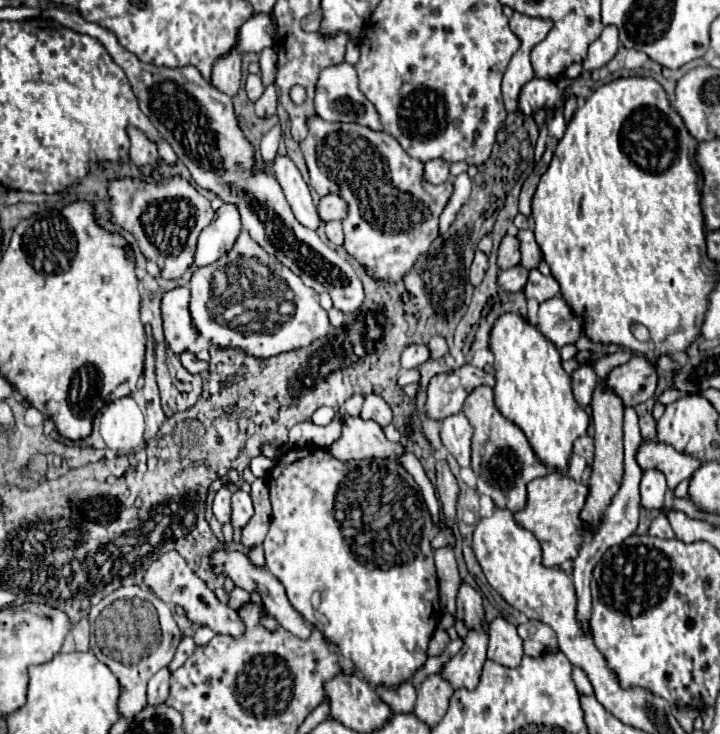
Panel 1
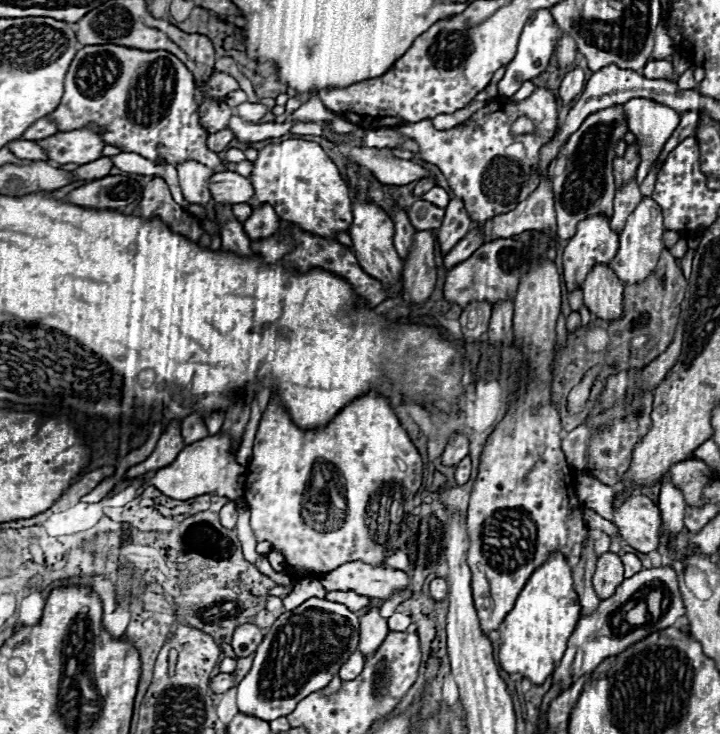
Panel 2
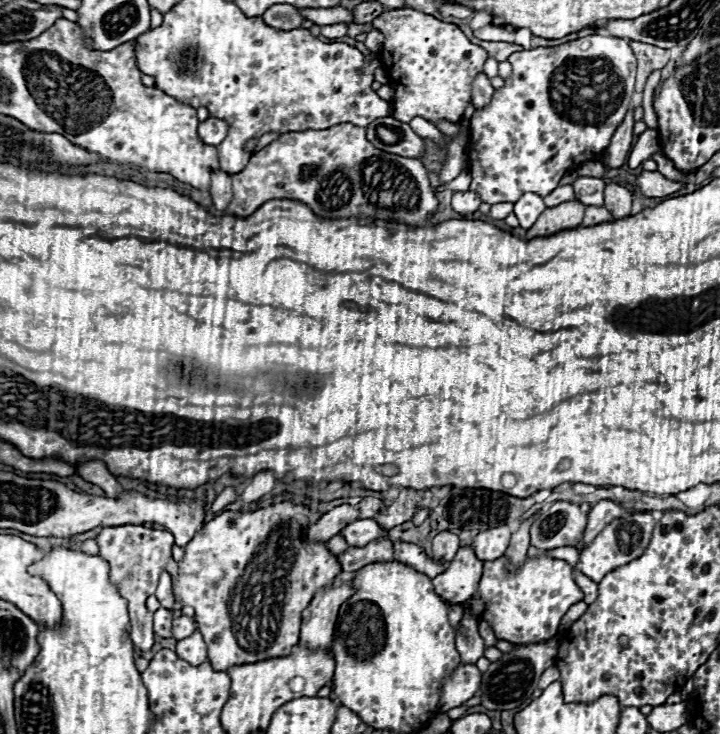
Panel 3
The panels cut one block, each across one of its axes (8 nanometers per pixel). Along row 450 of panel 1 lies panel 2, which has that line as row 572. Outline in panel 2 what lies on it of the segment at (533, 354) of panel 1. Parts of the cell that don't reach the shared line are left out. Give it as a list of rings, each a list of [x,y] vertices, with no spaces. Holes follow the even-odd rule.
[[[552,554],[526,582],[514,608],[500,624],[500,652],[498,662],[508,674],[520,674],[532,684],[540,686],[556,670],[564,656],[566,642],[580,618],[578,596],[572,586],[572,568],[562,554]]]

